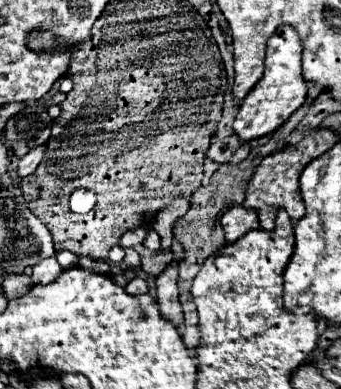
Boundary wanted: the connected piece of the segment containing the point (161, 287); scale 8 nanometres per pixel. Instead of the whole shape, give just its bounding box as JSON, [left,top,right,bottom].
[156,263,184,327]

